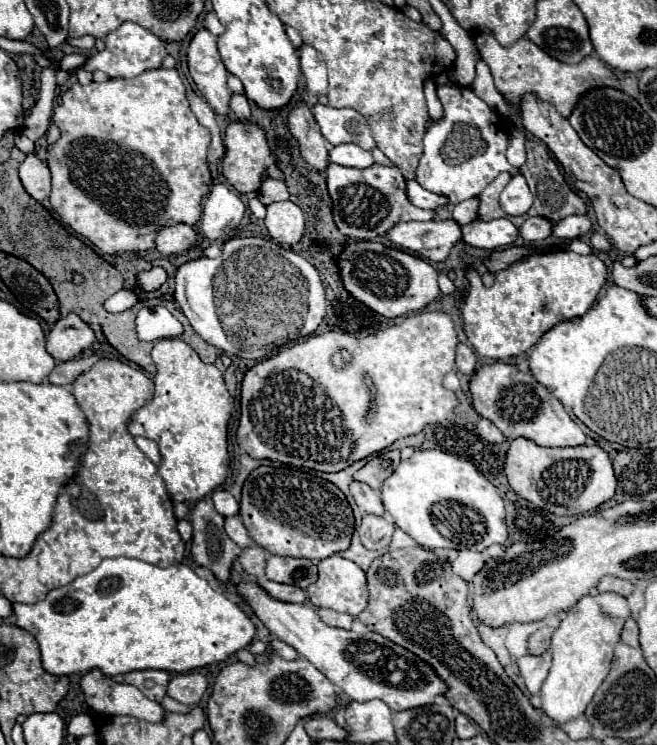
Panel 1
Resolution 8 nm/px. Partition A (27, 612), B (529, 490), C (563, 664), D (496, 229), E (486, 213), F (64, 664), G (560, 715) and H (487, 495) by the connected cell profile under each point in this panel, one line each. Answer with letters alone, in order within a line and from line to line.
A F
B
C G
D
E
H

